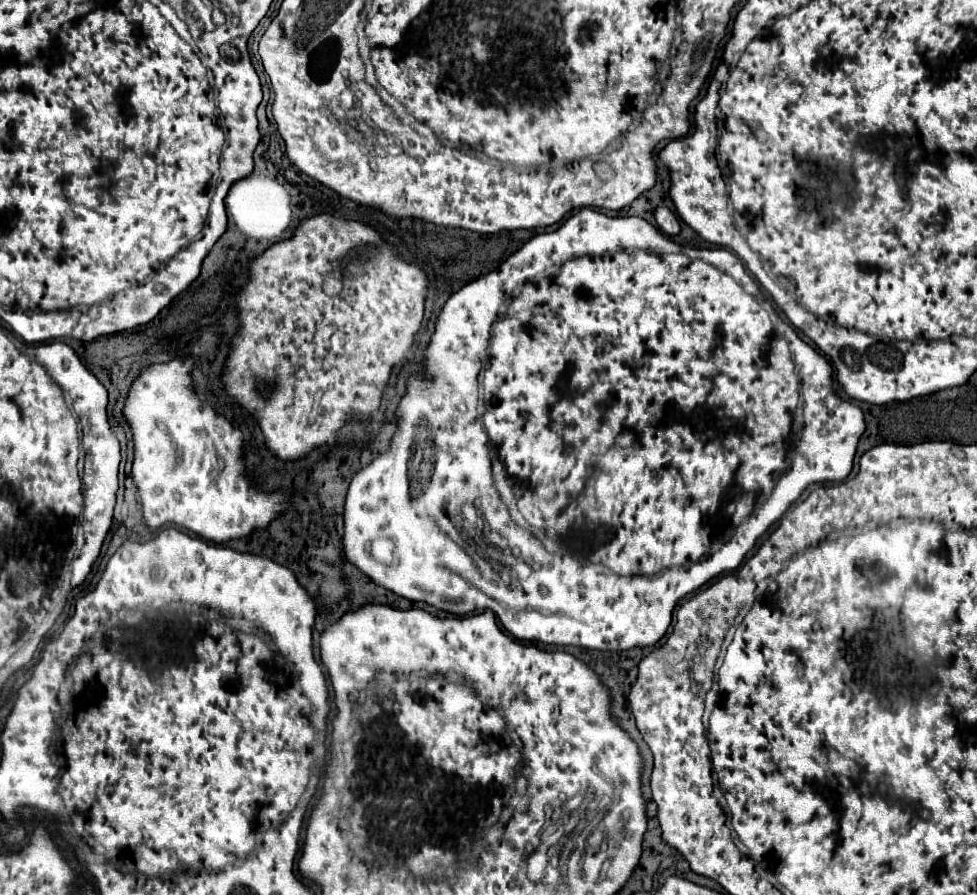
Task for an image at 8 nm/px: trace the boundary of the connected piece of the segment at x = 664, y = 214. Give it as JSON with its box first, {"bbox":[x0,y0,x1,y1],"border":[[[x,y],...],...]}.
{"bbox":[654,206,680,236],"border":[[[666,206],[656,208],[654,218],[656,218],[656,222],[658,222],[658,226],[660,226],[660,230],[662,230],[664,234],[676,236],[676,234],[680,232],[680,222],[678,222],[678,218],[676,218],[676,216],[672,214],[672,210],[668,210]]]}

